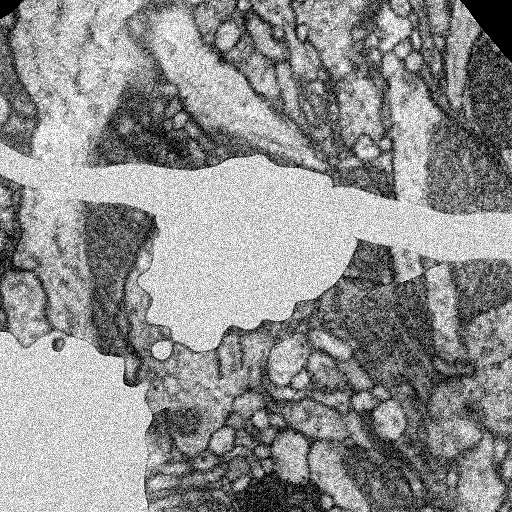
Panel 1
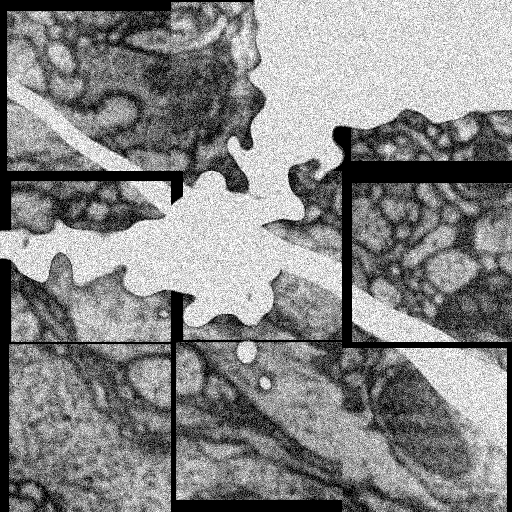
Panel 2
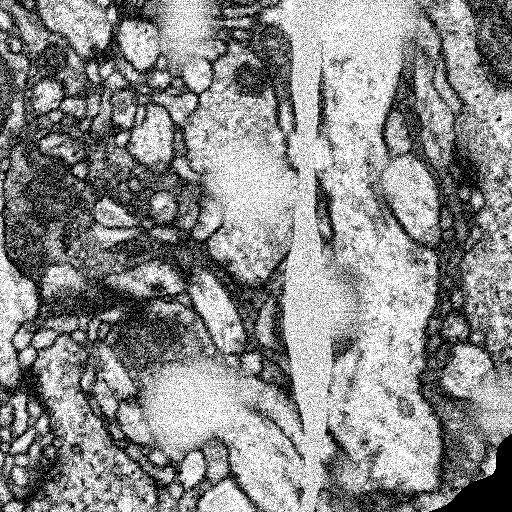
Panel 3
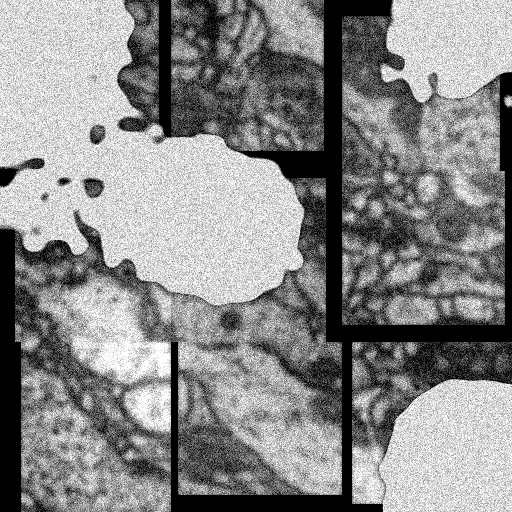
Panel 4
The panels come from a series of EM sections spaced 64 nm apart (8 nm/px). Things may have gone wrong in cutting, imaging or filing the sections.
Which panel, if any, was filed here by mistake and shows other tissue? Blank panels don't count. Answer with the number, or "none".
none

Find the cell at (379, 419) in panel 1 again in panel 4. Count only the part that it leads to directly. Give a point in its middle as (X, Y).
(428, 187)

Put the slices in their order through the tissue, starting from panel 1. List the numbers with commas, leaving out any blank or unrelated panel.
1, 3, 2, 4

